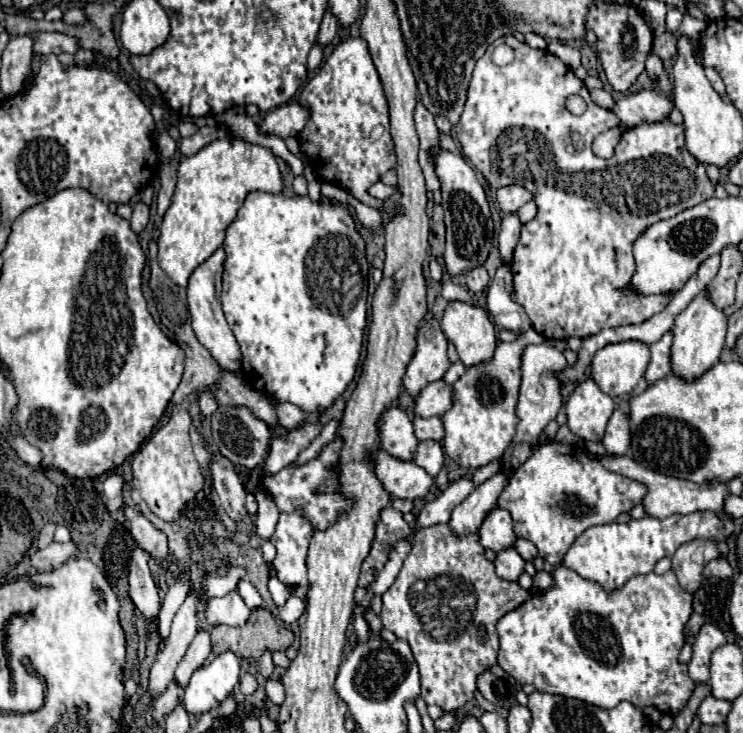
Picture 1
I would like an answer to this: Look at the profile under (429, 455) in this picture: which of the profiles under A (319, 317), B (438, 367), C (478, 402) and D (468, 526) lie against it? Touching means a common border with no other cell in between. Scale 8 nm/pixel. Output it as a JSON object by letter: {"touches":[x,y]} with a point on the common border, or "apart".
{"A":"apart","B":"apart","C":{"touches":[442,449]},"D":"apart"}

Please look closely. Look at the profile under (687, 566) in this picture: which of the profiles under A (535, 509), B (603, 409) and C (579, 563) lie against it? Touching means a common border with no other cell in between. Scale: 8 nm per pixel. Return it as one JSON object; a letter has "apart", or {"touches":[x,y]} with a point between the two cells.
{"A":"apart","B":"apart","C":{"touches":[685,543]}}

